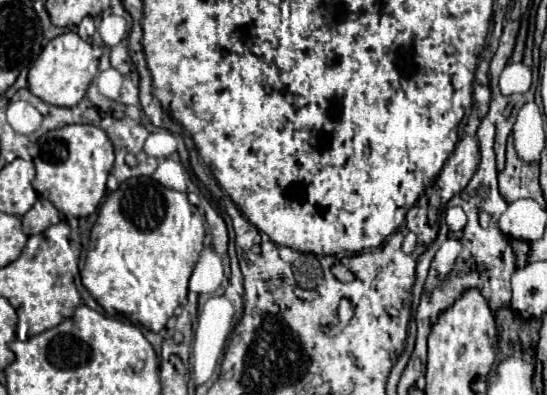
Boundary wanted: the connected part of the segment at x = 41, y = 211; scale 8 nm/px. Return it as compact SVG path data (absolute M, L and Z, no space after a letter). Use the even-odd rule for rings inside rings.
M39 198L31 210L21 218L23 222L23 232L27 236L33 236L33 234L39 234L43 230L47 230L49 226L57 224L61 220L59 216L59 210L45 198Z

